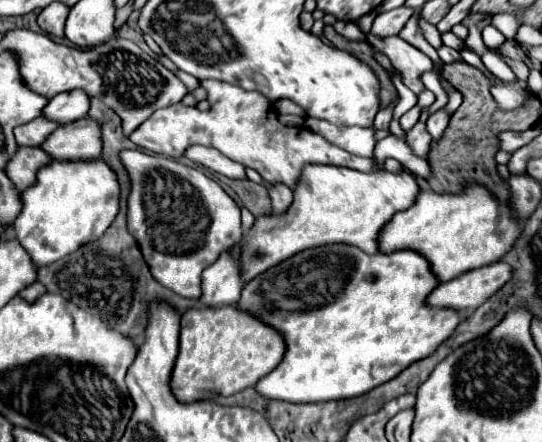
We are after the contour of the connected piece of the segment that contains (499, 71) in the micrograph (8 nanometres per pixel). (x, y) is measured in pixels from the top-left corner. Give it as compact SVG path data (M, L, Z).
M485 53L485 55L481 57L481 61L483 61L483 65L485 65L495 77L501 77L501 79L507 79L507 81L517 79L517 77L513 75L513 71L511 71L499 57L495 57L495 55L491 55L491 53Z

